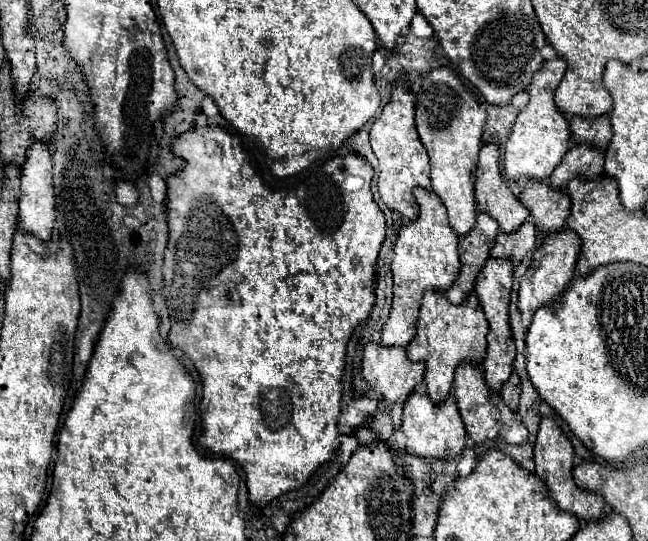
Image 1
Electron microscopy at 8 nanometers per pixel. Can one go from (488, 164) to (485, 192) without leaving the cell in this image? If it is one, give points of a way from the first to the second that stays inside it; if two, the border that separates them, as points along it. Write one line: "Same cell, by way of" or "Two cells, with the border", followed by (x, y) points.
Same cell, by way of (489, 177)

